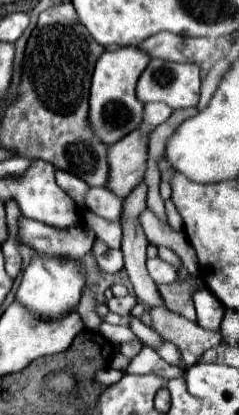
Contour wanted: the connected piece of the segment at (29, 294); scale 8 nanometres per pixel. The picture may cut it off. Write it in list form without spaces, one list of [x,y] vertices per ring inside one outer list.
[[[36,255],[32,263],[26,267],[22,275],[22,283],[16,291],[16,301],[28,309],[30,315],[36,315],[40,319],[56,321],[64,315],[72,313],[80,301],[80,293],[84,287],[84,273],[74,261],[48,257],[48,255]]]

